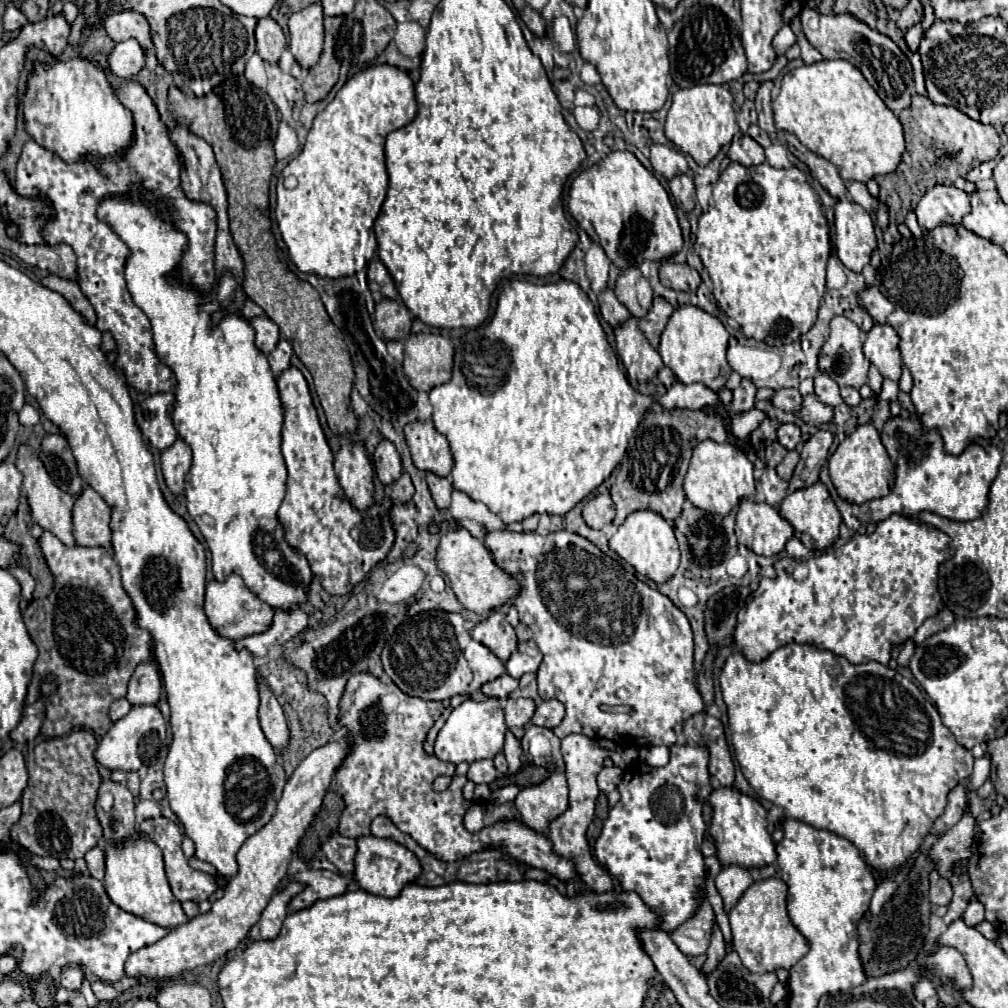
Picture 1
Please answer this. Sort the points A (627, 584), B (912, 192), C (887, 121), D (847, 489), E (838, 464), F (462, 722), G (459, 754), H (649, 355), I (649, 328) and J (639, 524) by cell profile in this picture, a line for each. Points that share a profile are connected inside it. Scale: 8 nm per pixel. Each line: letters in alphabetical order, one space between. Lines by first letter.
A
B
C
D E
F G
H
I
J

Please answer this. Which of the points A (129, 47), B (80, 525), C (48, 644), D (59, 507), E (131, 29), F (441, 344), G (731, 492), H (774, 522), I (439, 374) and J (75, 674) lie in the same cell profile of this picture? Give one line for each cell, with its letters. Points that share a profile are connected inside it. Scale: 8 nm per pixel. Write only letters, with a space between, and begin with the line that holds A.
A
B
C J
D
E
F I
G
H

